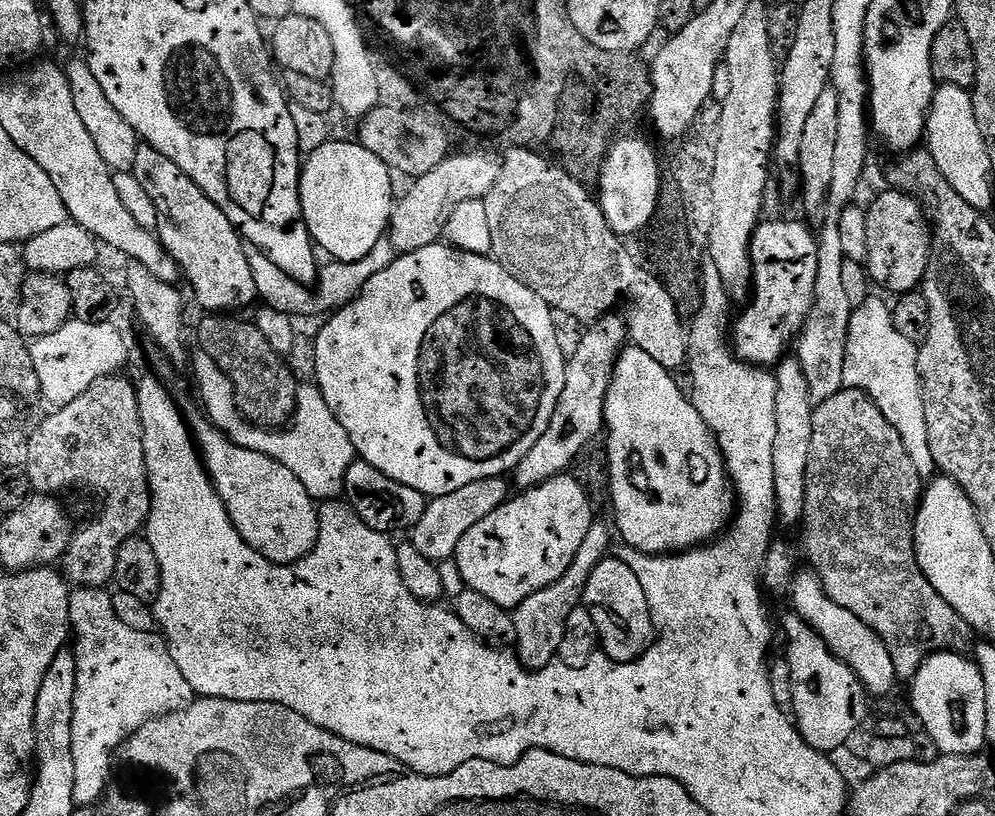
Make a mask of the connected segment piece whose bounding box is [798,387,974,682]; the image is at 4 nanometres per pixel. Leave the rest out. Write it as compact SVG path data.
M843 387L838 394L819 401L815 405L812 417L814 418L814 438L810 442L810 466L806 470L804 514L798 528L800 540L804 543L804 552L808 555L809 562L813 564L809 565L820 578L824 593L830 598L834 598L834 602L838 602L838 606L846 606L846 610L850 610L850 614L862 618L862 622L866 622L866 626L870 626L870 630L874 630L874 634L881 636L894 658L897 681L910 682L932 653L953 651L964 654L974 644L972 628L960 617L958 610L954 610L954 606L950 606L950 602L946 602L946 598L942 598L942 594L938 594L938 590L934 590L934 586L930 586L926 574L922 574L922 570L918 566L914 526L916 525L916 510L920 506L920 498L926 487L925 481L920 479L914 462L910 462L910 454L906 454L906 446L902 446L902 437L898 435L898 430L894 430L894 426L890 426L890 422L886 422L886 414L882 414L882 410L878 410L878 406L868 397L867 392L857 388Z

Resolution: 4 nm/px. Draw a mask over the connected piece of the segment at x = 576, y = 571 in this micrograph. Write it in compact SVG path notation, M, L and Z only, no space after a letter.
M600 522L592 523L590 530L586 530L586 538L582 538L582 546L578 546L578 554L574 554L574 562L570 562L566 574L562 574L558 582L546 586L546 590L530 594L530 598L526 598L526 602L519 604L512 612L516 635L514 651L525 668L545 668L559 657L562 634L566 634L566 618L570 618L571 612L581 607L584 587L586 582L590 582L590 574L594 574L594 566L598 566L598 562L602 562L609 555L608 546L612 542L612 536L614 540L614 532L609 525L608 528Z

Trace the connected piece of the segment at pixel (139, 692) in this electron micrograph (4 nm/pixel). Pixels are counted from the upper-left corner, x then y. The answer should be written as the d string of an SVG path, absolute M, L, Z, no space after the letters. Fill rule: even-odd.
M76 588L72 592L70 602L70 622L74 633L74 644L76 640L74 651L78 670L78 686L74 690L72 753L76 765L88 764L97 786L104 790L110 784L108 775L111 772L113 775L114 772L113 753L120 745L146 722L187 708L194 699L194 693L190 682L186 682L186 678L182 675L182 670L178 670L178 662L174 662L172 649L168 647L168 642L163 635L155 631L130 630L130 626L126 626L126 622L122 622L118 614L114 614L111 591L104 588Z

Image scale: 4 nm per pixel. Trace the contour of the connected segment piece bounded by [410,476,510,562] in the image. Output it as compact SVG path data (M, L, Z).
M504 476L486 478L478 482L470 482L470 486L462 486L462 490L454 490L454 494L442 494L431 497L425 503L424 514L410 530L410 542L418 554L437 562L451 561L458 550L458 542L466 538L466 530L478 526L486 514L490 514L498 506L510 499L507 479Z

